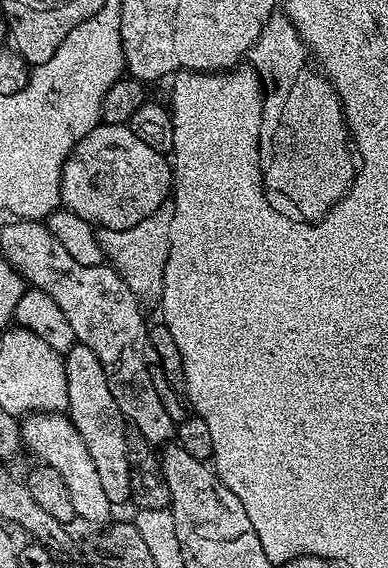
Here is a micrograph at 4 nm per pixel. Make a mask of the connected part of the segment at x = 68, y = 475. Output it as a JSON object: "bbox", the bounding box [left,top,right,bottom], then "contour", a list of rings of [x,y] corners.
{"bbox":[20,413,115,525],"contour":[[[53,413],[48,417],[25,417],[20,420],[21,424],[21,441],[26,452],[30,451],[33,455],[38,455],[40,462],[44,464],[44,466],[50,467],[51,469],[55,469],[55,473],[59,473],[59,477],[63,477],[63,482],[67,484],[67,493],[71,493],[71,505],[75,505],[75,513],[77,514],[77,519],[80,522],[85,523],[101,523],[97,525],[105,525],[110,522],[111,516],[109,514],[112,511],[115,511],[115,504],[111,501],[107,501],[107,492],[103,490],[103,484],[99,481],[99,473],[95,469],[95,461],[91,461],[91,453],[87,453],[87,445],[83,445],[83,437],[79,437],[79,429],[75,429],[75,425],[70,421],[68,414],[65,413]]]}

